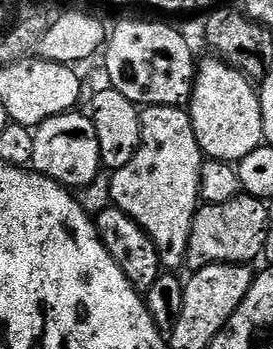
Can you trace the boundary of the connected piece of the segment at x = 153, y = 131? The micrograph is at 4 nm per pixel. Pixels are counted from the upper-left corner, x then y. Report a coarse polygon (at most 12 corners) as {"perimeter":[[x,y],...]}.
{"perimeter":[[183,106],[141,110],[113,208],[186,264],[204,154]]}

